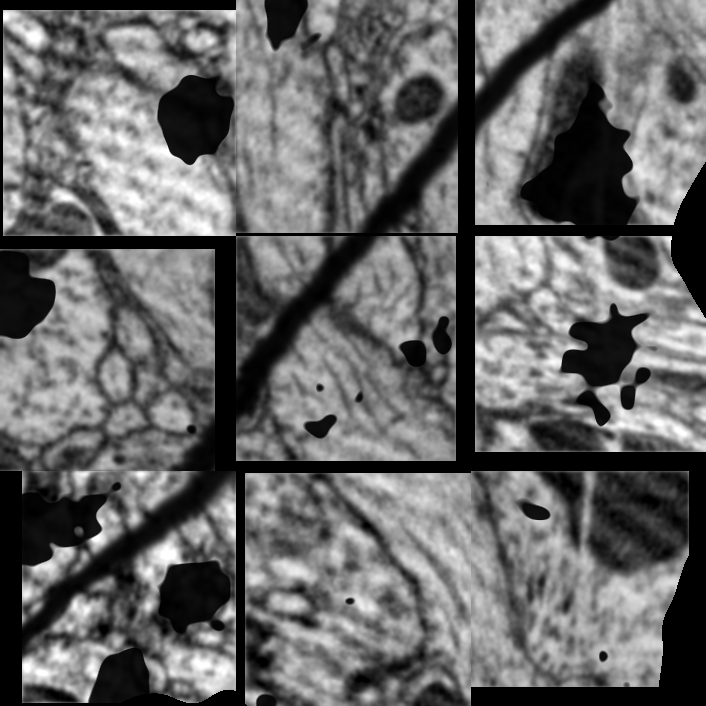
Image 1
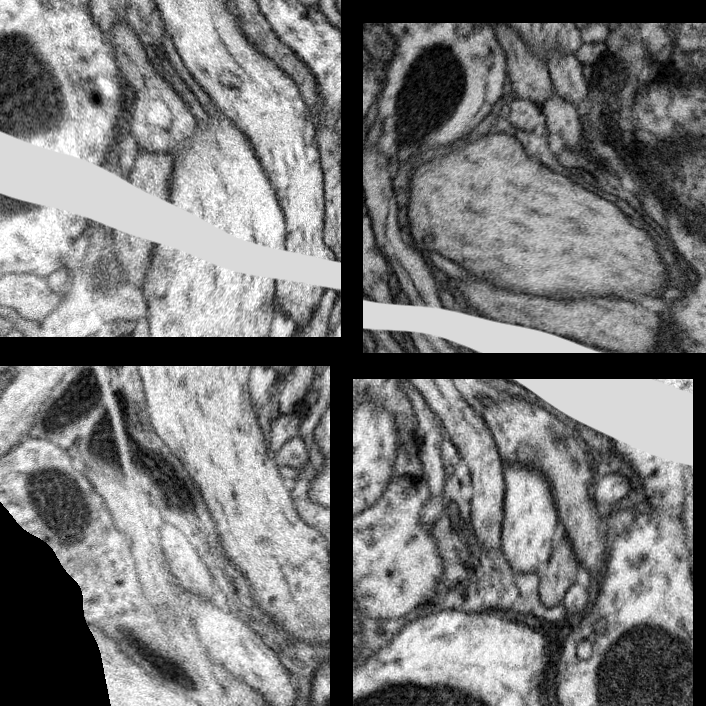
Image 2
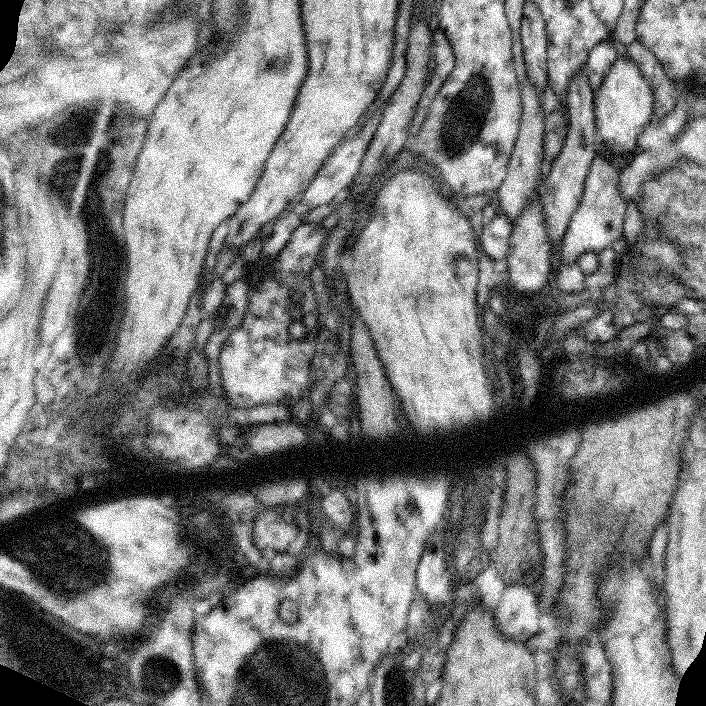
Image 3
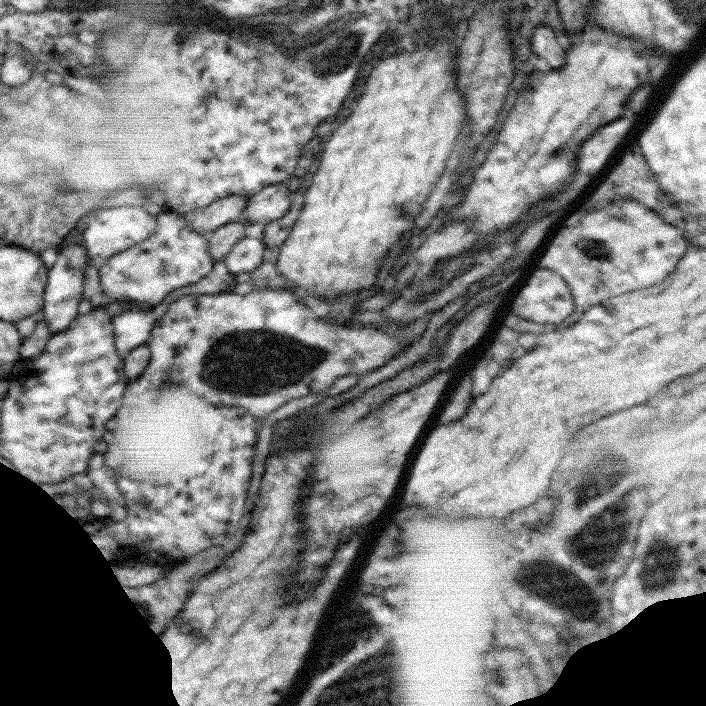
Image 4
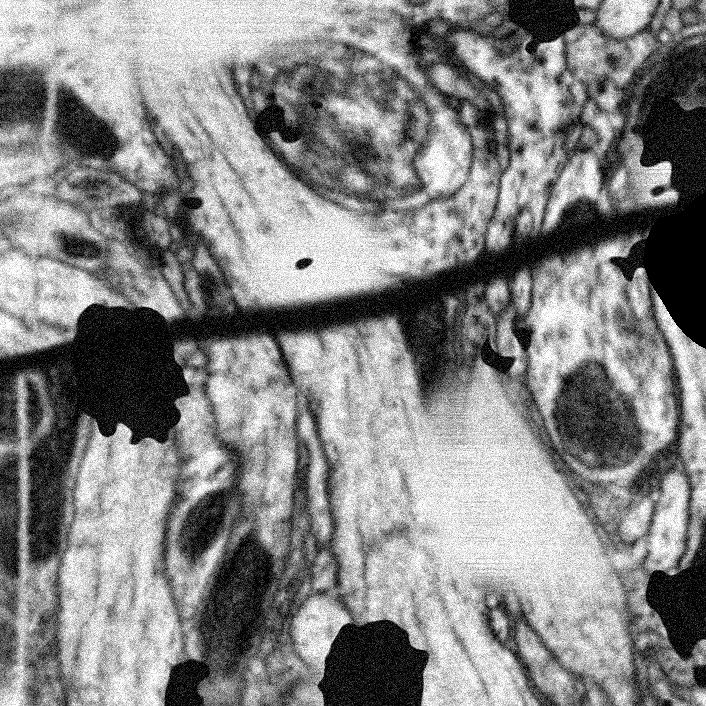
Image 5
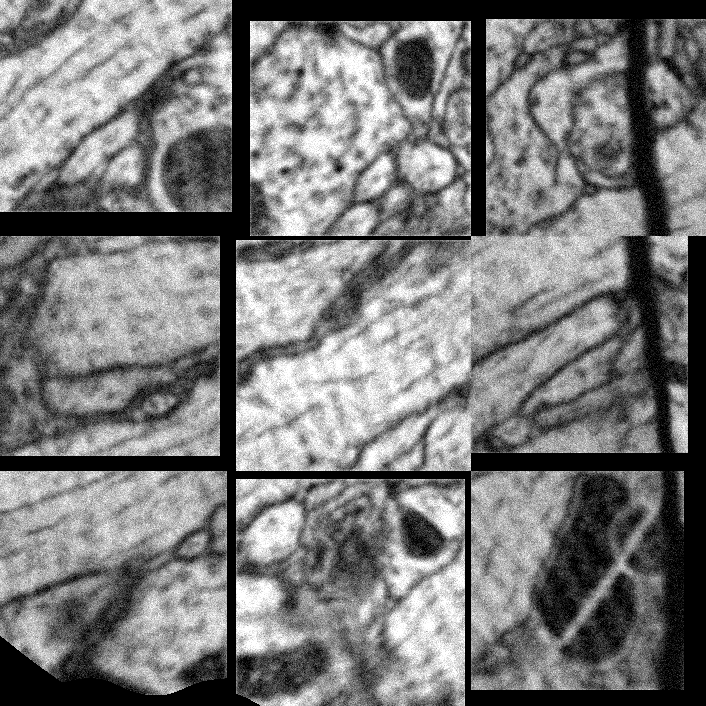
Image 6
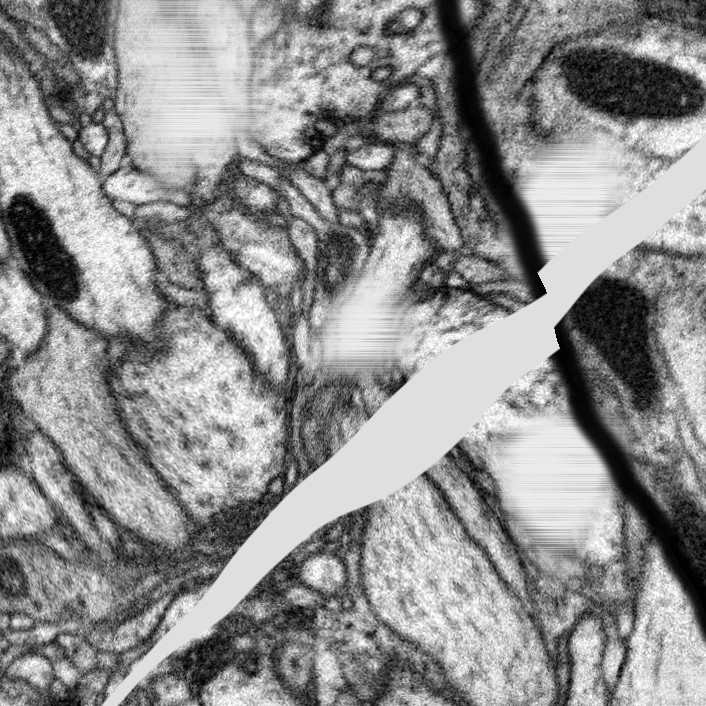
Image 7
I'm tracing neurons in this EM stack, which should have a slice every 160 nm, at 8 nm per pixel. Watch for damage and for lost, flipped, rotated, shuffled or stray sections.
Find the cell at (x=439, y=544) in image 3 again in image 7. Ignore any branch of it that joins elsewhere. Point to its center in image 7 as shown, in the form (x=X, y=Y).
(x=343, y=249)

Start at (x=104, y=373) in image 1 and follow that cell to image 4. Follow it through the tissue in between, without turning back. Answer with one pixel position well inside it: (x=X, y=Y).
(x=205, y=222)

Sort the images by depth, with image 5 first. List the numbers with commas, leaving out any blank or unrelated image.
5, 6, 1, 4, 2, 3, 7

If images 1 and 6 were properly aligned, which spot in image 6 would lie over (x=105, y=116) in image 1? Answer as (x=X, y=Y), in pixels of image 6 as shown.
(x=126, y=308)

